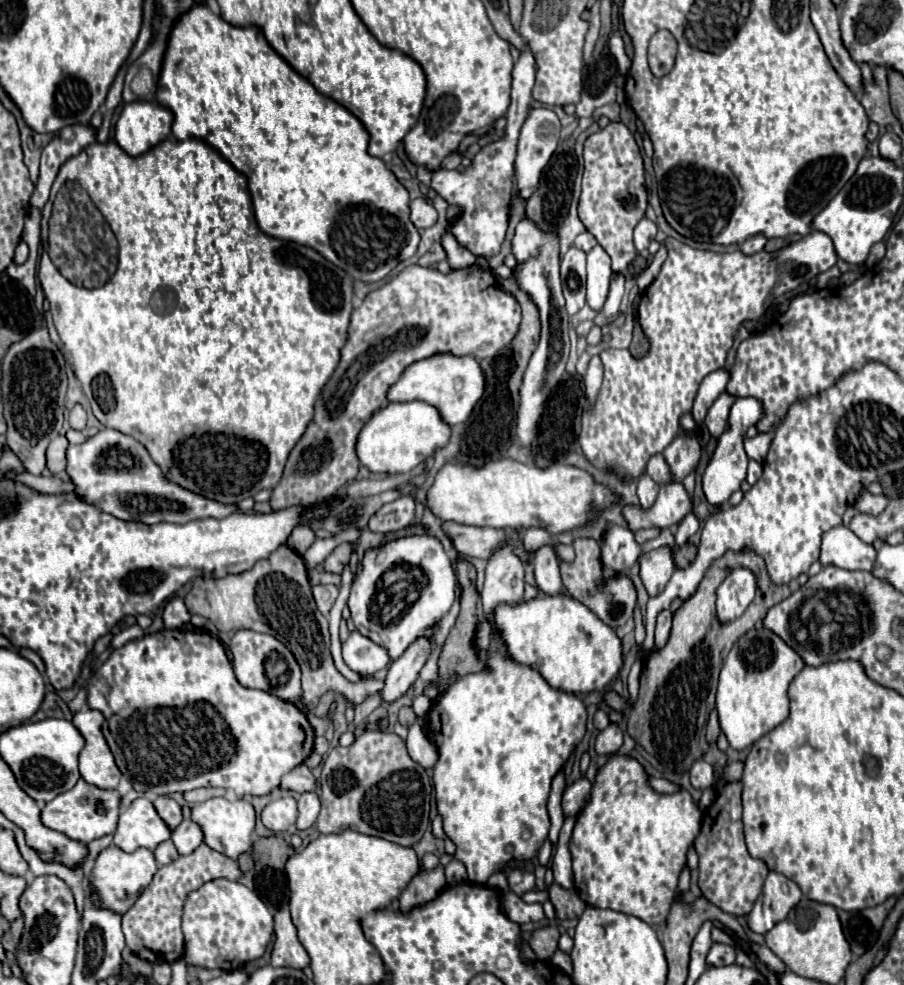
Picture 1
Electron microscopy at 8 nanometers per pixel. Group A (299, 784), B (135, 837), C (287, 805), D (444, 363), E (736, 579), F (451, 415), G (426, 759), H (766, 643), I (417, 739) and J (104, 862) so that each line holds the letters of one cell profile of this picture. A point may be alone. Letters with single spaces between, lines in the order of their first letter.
A
B
C
D F
E
G I
H
J

